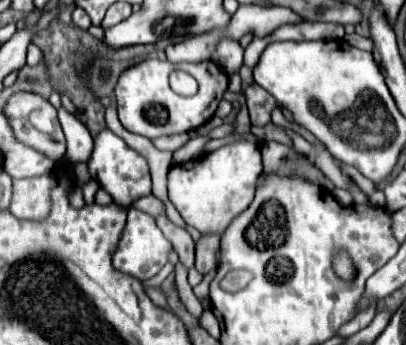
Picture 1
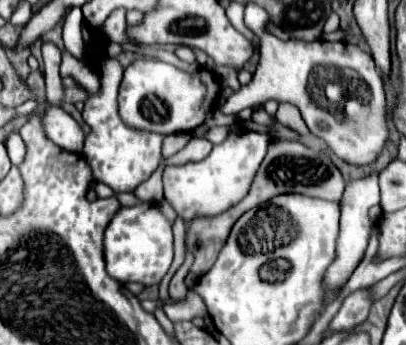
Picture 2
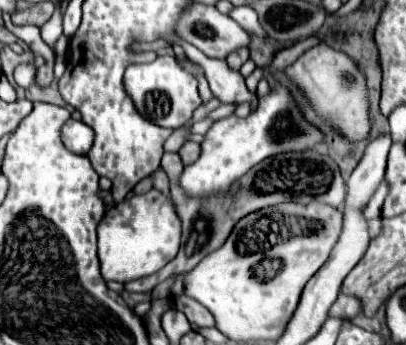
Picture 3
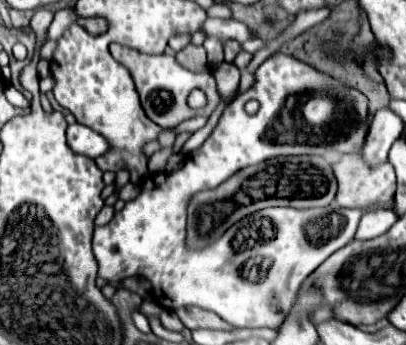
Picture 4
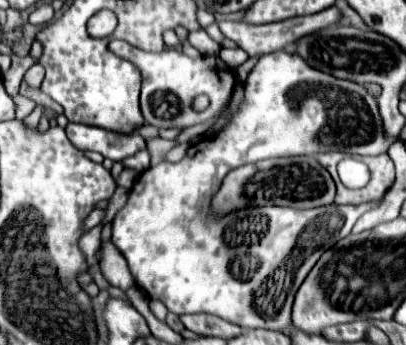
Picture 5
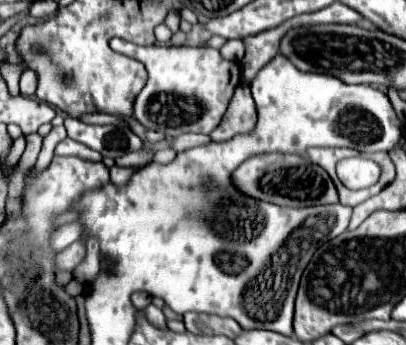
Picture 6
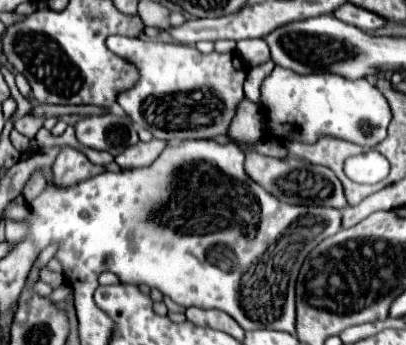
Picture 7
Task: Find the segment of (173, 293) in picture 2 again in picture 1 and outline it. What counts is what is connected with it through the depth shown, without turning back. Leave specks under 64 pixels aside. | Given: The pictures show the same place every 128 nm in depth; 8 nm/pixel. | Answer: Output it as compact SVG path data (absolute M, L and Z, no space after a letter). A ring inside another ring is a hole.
M162 212L162 214L156 218L156 224L158 224L160 230L164 232L164 236L172 242L172 246L174 246L174 250L176 250L180 262L184 264L184 268L190 270L190 268L194 266L194 240L192 240L192 236L190 236L184 228L176 226L176 224L166 216L166 212Z

